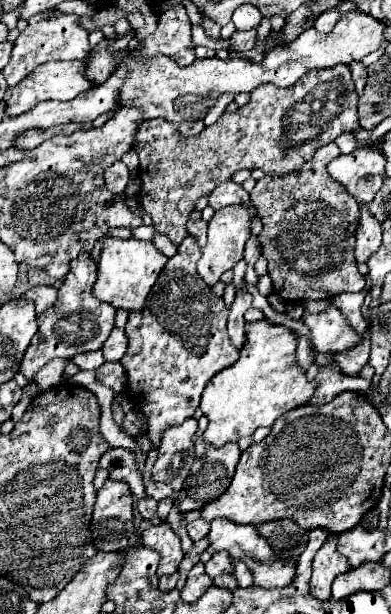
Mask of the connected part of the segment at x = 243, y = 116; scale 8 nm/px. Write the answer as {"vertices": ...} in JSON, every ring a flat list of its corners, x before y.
{"vertices":[[340,64,336,68,308,72,288,88,260,84,250,92,246,106,232,114,224,112,216,124,206,126,194,138,182,136,178,124,170,120,144,120,134,140,134,150,140,156,142,182,138,200,152,216,154,228,178,246,188,236,186,222,200,196,210,194,242,168,260,168,268,176,298,172,320,146,334,142,344,132,352,134,360,128,356,104,358,94,352,76,348,66]]}

